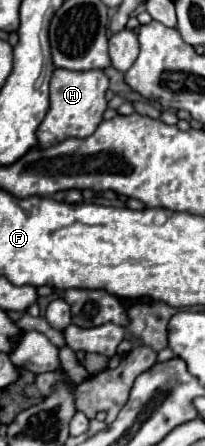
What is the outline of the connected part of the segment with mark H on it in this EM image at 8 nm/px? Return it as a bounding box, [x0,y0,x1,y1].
[37,68,109,148]

